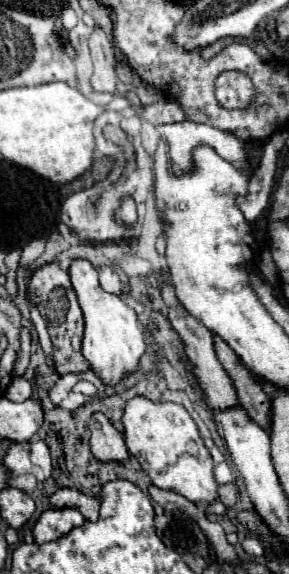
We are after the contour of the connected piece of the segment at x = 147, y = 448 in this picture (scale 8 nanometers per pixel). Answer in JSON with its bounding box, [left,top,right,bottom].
[122,396,218,506]

